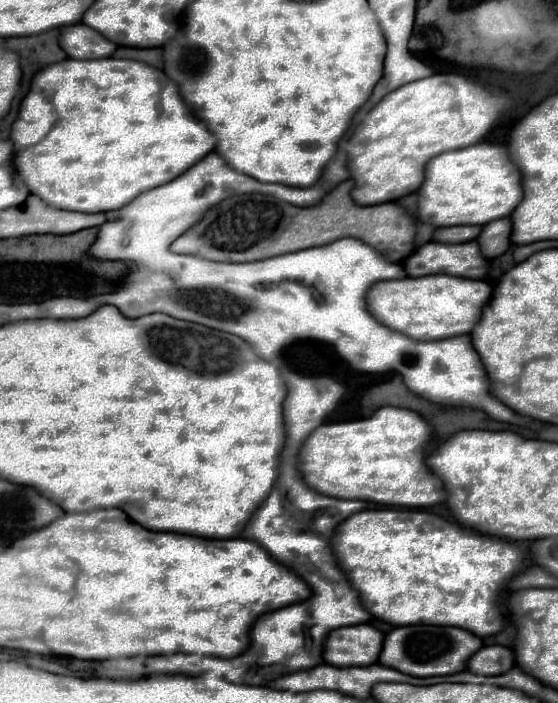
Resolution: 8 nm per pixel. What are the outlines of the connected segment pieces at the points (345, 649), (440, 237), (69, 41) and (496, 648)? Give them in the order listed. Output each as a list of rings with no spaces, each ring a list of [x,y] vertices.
[[[371,624],[345,626],[333,630],[323,646],[323,660],[345,660],[333,666],[369,666],[375,664],[383,648],[383,634]]]
[[[451,226],[451,228],[437,228],[433,240],[437,242],[469,242],[475,240],[481,232],[481,226]]]
[[[75,24],[61,30],[61,48],[67,52],[69,58],[109,58],[117,50],[113,42],[107,42],[99,32],[91,30],[89,26]]]
[[[493,644],[493,646],[483,646],[479,652],[471,656],[471,662],[467,662],[467,670],[473,674],[485,674],[485,676],[495,676],[495,674],[505,674],[515,666],[515,656],[509,648]]]

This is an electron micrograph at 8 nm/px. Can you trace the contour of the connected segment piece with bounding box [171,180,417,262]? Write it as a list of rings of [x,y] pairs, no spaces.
[[[345,180],[311,208],[297,208],[263,194],[233,196],[209,210],[203,222],[197,222],[191,230],[187,230],[187,234],[179,236],[171,244],[171,250],[177,254],[197,254],[219,262],[255,262],[313,246],[325,246],[339,238],[351,236],[373,246],[391,262],[403,262],[409,258],[409,254],[415,252],[417,232],[413,216],[395,202],[359,206],[351,198],[351,190],[353,180]]]

